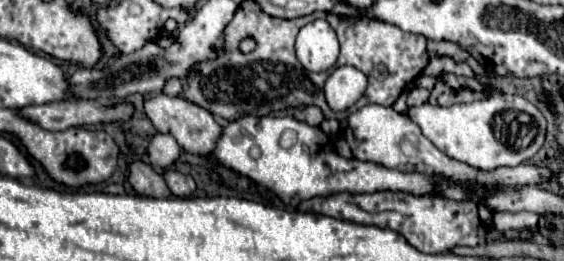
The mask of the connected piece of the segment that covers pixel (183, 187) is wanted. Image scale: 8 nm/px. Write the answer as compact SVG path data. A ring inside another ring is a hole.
M163 170L163 178L173 192L173 196L179 198L189 198L195 192L195 180L191 176L185 176L177 170Z

